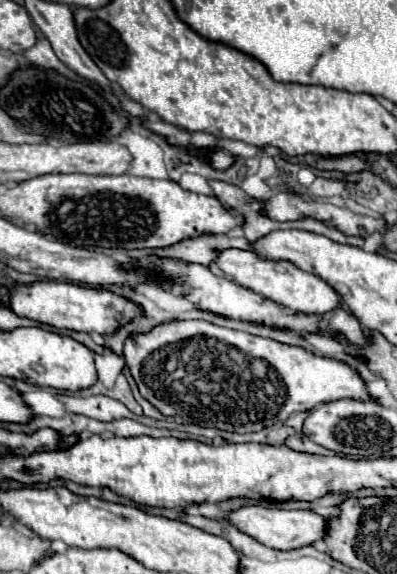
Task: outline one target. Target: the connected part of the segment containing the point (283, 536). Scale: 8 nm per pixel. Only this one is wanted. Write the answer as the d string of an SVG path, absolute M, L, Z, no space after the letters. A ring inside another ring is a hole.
M241 507L231 513L229 519L231 525L235 525L239 531L255 537L265 547L293 551L307 545L313 545L315 541L325 539L327 533L327 519L315 511L283 511L283 509L265 509L265 507Z

